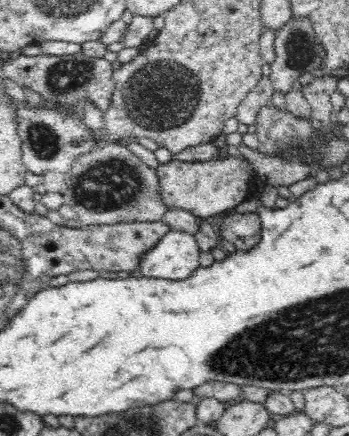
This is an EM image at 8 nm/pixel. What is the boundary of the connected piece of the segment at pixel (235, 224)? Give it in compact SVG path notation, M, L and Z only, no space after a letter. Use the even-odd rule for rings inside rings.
M257 212L230 215L221 223L219 234L237 250L253 251L261 241L261 218Z

